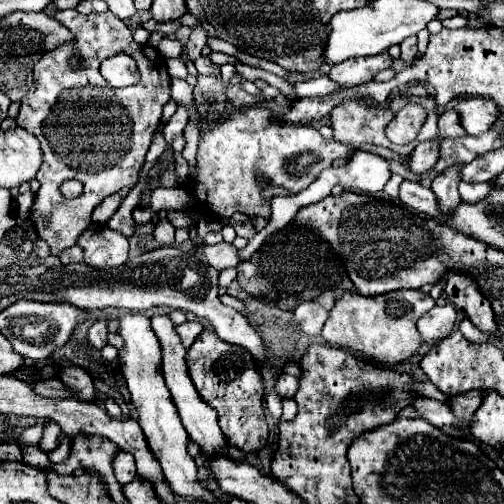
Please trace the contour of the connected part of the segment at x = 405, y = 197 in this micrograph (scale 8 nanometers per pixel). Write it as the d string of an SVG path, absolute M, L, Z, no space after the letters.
M404 181L400 185L400 201L420 213L428 213L432 217L438 215L438 209L436 209L436 197L432 193L432 189L426 189L422 187L420 183L414 183L414 181Z

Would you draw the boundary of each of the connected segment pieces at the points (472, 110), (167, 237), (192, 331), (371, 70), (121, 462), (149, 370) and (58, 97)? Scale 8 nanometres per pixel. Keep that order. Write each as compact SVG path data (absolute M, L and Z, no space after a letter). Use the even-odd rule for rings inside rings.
M472 97L462 103L458 103L460 109L460 123L468 131L468 135L482 135L488 131L500 117L500 109L494 101L482 99L482 97Z
M160 219L156 229L154 229L154 237L162 245L172 245L174 243L174 231L176 231L176 227L168 219Z
M186 321L186 323L178 325L178 327L176 327L176 331L178 331L178 335L182 337L184 347L188 349L188 347L196 341L196 337L204 331L204 327L202 327L198 321Z
M378 53L372 57L354 57L334 65L330 69L330 79L342 85L364 85L370 83L378 71L388 69L392 65L392 57L388 53Z
M118 451L114 461L112 461L112 467L114 467L114 475L116 475L120 485L126 485L128 481L136 479L136 465L134 465L132 453Z
M124 313L120 315L118 321L120 321L120 337L124 339L124 347L118 351L118 371L126 379L126 385L132 393L132 405L136 407L138 413L138 423L144 431L150 451L162 465L168 485L180 497L196 499L204 503L220 503L214 497L214 493L202 487L196 479L196 463L186 451L188 433L180 423L176 405L160 371L160 363L162 363L160 343L150 327L150 319L142 313Z
M66 9L66 11L58 11L54 17L66 29L70 29L70 33L74 37L70 41L54 47L52 51L48 51L34 65L34 83L32 83L30 91L22 97L22 105L20 105L20 113L18 113L16 121L40 139L42 151L44 151L44 161L42 161L42 167L36 175L36 179L42 185L40 185L36 199L30 207L30 221L34 223L38 237L50 245L50 253L60 255L64 249L76 245L78 237L92 225L92 213L102 203L104 197L114 195L114 193L122 191L124 187L132 187L136 183L138 173L144 165L144 157L150 149L152 135L154 135L156 127L160 125L162 107L170 99L170 75L166 69L166 59L154 47L136 43L132 39L132 31L124 25L124 21L114 17L110 11L82 15L82 13L76 13L76 9ZM118 53L126 53L136 61L140 77L142 77L138 85L124 87L124 89L112 89L100 75L100 71L98 71L100 63L108 57L118 55ZM72 55L80 55L82 59L86 59L86 69L74 71L68 65L68 59ZM66 179L76 179L84 185L84 193L78 199L62 197L60 185Z

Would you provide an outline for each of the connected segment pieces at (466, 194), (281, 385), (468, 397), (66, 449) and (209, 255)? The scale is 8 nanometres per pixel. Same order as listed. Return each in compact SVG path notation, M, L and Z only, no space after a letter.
M460 181L458 191L464 203L474 205L474 203L484 201L490 195L490 185L486 185L486 183L466 183Z
M282 373L276 381L276 389L282 397L294 397L296 391L300 389L300 379L296 375L286 375Z
M470 391L452 399L452 411L456 413L458 421L464 421L464 427L470 423L472 413L482 405L484 397L486 397L486 391Z
M62 439L60 445L58 445L52 453L48 453L48 459L50 459L52 465L62 463L62 461L70 455L70 451L72 451L72 443L70 443L70 439Z
M220 243L220 245L204 245L204 255L208 265L212 265L218 271L224 271L228 267L236 267L240 263L236 247L230 243Z

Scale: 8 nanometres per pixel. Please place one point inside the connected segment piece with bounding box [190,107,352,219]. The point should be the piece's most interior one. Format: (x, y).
(231, 157)

